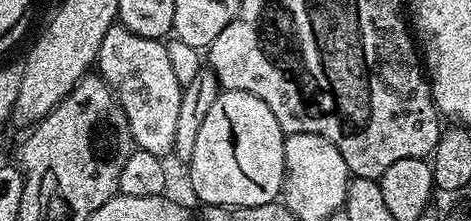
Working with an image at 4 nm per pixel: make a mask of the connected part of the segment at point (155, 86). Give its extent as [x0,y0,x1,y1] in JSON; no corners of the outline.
[95,23,183,158]

